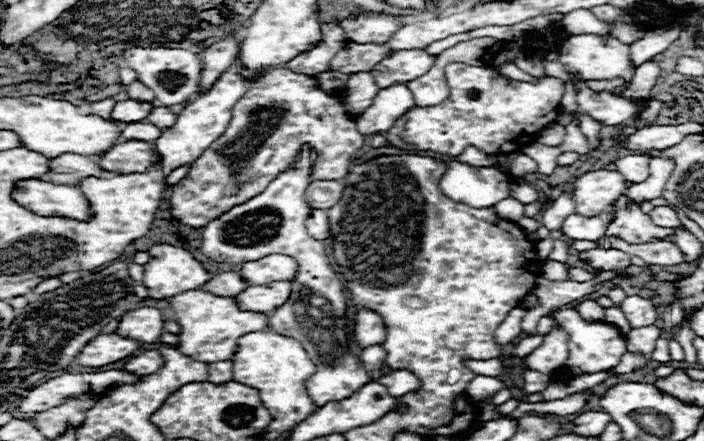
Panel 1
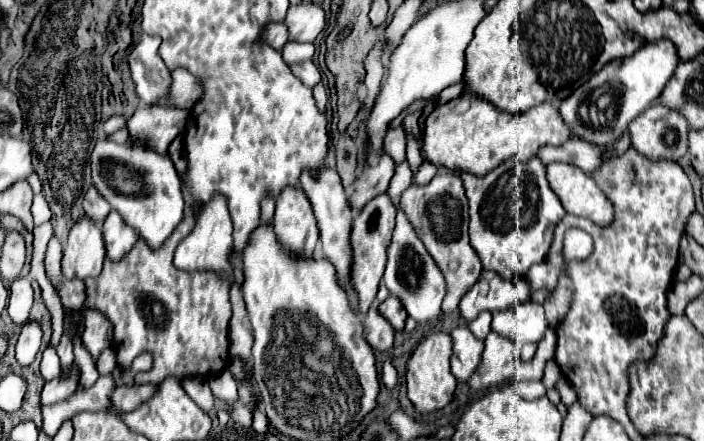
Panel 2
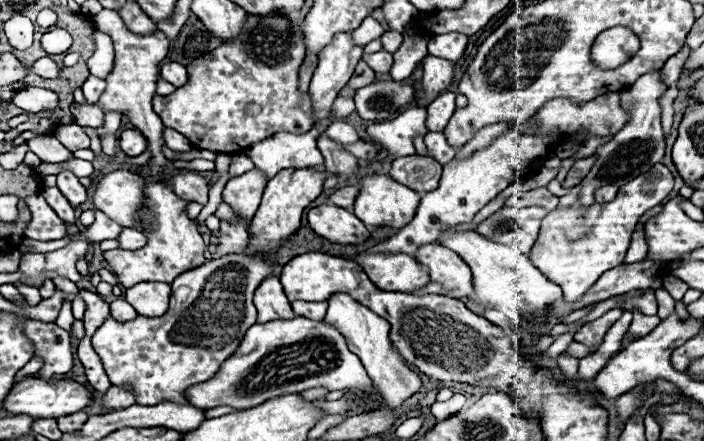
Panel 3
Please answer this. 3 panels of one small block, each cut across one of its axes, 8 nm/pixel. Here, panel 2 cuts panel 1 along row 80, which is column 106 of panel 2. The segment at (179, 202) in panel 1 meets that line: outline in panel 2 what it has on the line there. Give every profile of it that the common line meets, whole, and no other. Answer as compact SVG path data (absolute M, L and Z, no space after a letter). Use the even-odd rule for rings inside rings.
M188 214L182 224L176 228L172 238L164 242L160 250L148 250L144 242L136 242L132 250L122 260L106 258L104 270L98 278L86 278L86 308L98 308L112 322L112 346L116 346L118 366L130 366L138 354L150 352L154 364L148 372L140 372L136 376L138 384L158 384L168 376L186 378L186 376L216 376L228 364L228 324L232 318L230 304L230 286L232 280L224 278L216 272L184 272L174 266L174 250L178 242L190 234L196 226L196 216Z

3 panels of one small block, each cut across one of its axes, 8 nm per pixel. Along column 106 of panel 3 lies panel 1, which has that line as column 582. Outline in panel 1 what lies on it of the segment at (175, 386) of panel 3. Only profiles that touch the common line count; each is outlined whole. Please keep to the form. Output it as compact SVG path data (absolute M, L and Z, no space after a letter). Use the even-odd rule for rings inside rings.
M560 310L556 314L556 320L568 330L570 342L568 342L568 360L552 378L570 380L570 376L578 376L578 374L606 372L606 370L612 370L620 362L620 358L626 354L626 338L612 324L586 322L576 310Z

